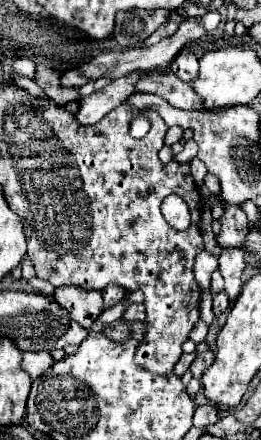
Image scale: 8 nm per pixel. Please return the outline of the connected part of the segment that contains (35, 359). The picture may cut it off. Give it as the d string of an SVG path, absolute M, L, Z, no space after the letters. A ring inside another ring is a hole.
M25 352L23 354L23 370L29 372L33 380L37 380L45 370L53 366L53 358L49 352Z

